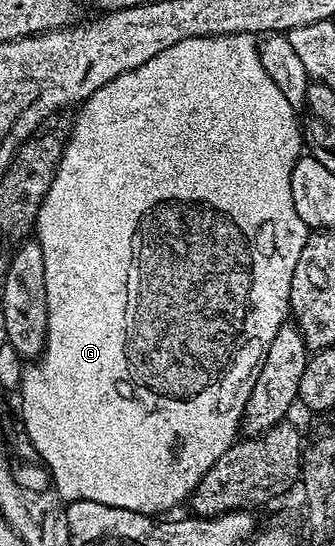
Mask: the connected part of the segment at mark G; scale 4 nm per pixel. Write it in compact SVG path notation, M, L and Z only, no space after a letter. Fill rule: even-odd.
M223 34L222 36L191 38L190 40L182 40L178 44L170 44L170 48L166 48L162 52L158 52L158 56L146 60L146 64L142 64L138 68L110 80L110 84L98 88L98 92L90 95L75 111L75 114L77 113L76 123L72 126L72 135L67 135L62 160L58 164L56 175L50 184L50 192L46 192L46 196L42 200L34 227L35 241L39 242L42 248L42 260L46 260L48 339L44 345L44 353L40 355L38 361L23 371L23 378L18 387L20 414L24 417L24 430L28 433L28 438L32 441L37 456L48 465L48 470L52 473L53 484L51 483L51 485L54 487L55 493L68 502L76 502L81 498L91 502L101 502L107 506L126 508L149 516L163 515L160 514L163 510L172 510L179 502L187 503L191 499L192 490L198 484L198 480L202 480L202 476L206 476L206 472L214 464L214 460L218 460L218 456L222 456L222 452L229 450L232 443L237 441L244 421L246 400L250 400L250 392L254 388L254 380L258 376L262 360L270 348L270 340L274 340L278 328L289 317L290 280L294 276L294 268L298 268L298 256L302 256L302 248L310 233L308 226L302 224L302 216L298 216L298 211L294 208L294 196L290 196L290 176L294 172L294 164L302 157L302 122L301 119L296 119L298 110L292 107L290 102L282 96L281 89L278 88L277 84L274 84L274 81L270 80L269 73L262 68L257 43L257 39L251 34Z

